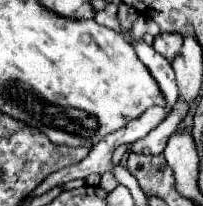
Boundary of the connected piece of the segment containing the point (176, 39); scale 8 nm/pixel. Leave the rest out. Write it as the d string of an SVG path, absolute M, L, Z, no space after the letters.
M158 34L154 38L154 50L166 56L166 60L174 60L174 56L182 48L182 36L180 34Z

